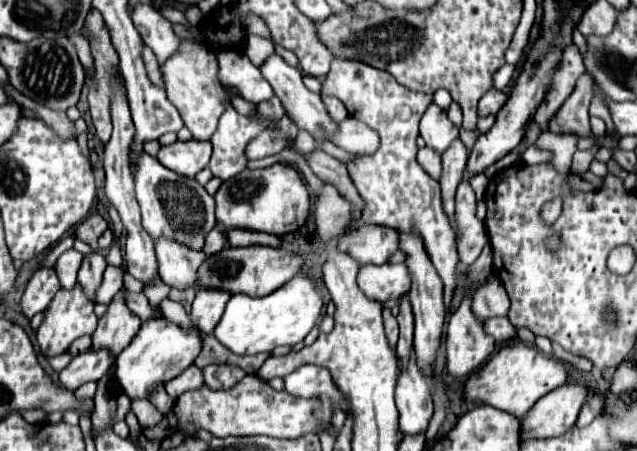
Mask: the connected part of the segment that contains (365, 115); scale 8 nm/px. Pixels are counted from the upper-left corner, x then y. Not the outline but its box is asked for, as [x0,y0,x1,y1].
[323,59,459,305]

